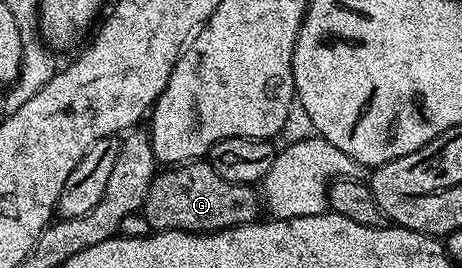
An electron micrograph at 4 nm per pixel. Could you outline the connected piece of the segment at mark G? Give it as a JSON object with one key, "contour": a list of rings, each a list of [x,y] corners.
{"contour":[[[197,160],[173,165],[157,173],[144,201],[144,219],[157,230],[191,230],[211,232],[229,230],[257,221],[262,202],[251,185],[222,180],[207,161]]]}

